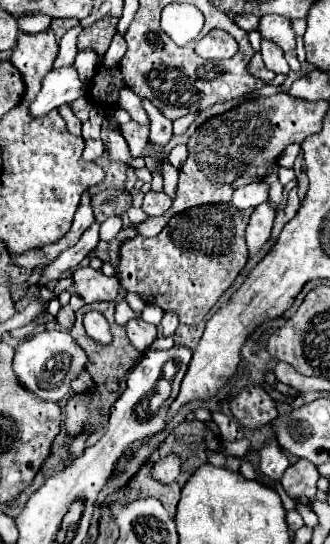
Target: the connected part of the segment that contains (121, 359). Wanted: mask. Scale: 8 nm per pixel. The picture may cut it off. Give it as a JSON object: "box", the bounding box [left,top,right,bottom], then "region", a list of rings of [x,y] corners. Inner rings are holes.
{"box":[64,302,140,444],"region":[[[94,302],[94,304],[84,304],[78,312],[76,312],[76,324],[74,328],[70,330],[72,338],[82,346],[82,350],[86,352],[88,356],[88,364],[86,364],[86,372],[92,376],[94,380],[94,390],[92,392],[86,392],[86,394],[74,394],[68,398],[66,406],[64,406],[64,432],[66,432],[66,440],[64,444],[70,440],[70,438],[76,438],[84,432],[88,434],[94,434],[96,430],[104,428],[108,424],[108,418],[110,418],[110,408],[114,404],[114,400],[118,400],[118,396],[126,390],[126,378],[128,374],[132,372],[132,368],[138,364],[140,360],[140,352],[130,344],[128,336],[126,336],[126,328],[116,324],[114,322],[114,302]],[[88,310],[98,310],[106,316],[106,320],[110,322],[110,328],[112,328],[112,334],[114,334],[114,342],[110,346],[100,346],[96,344],[94,340],[90,340],[84,332],[84,326],[82,326],[82,316],[88,312]]]}

